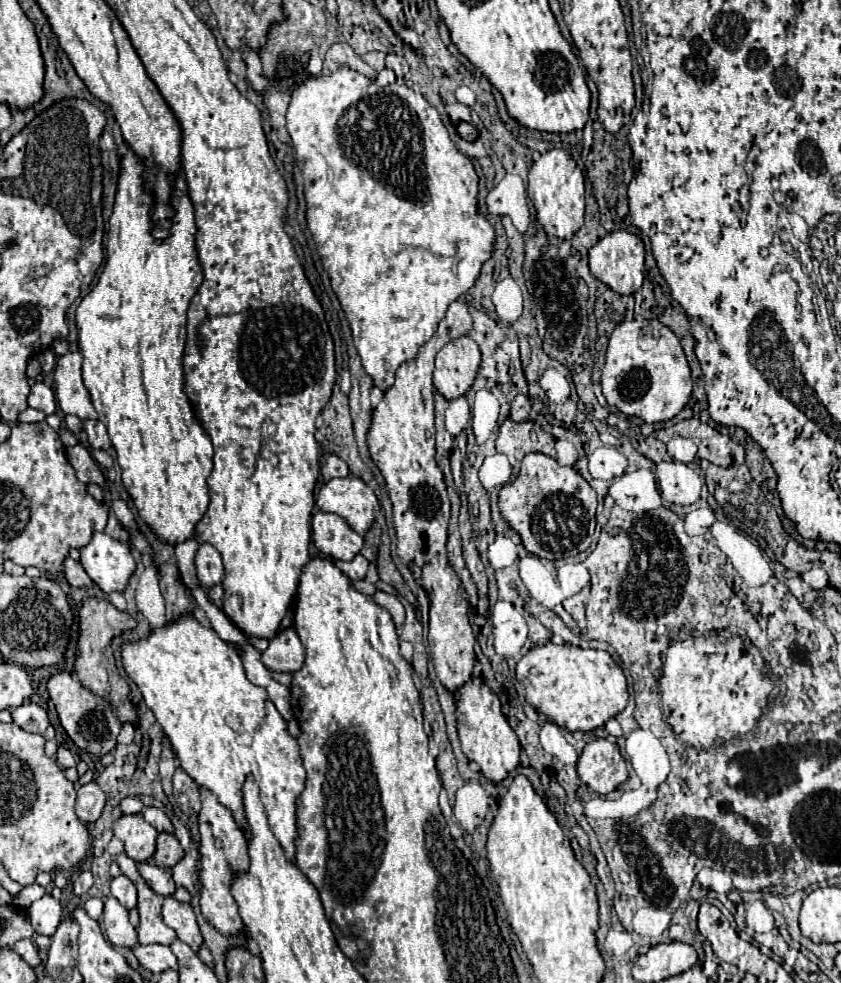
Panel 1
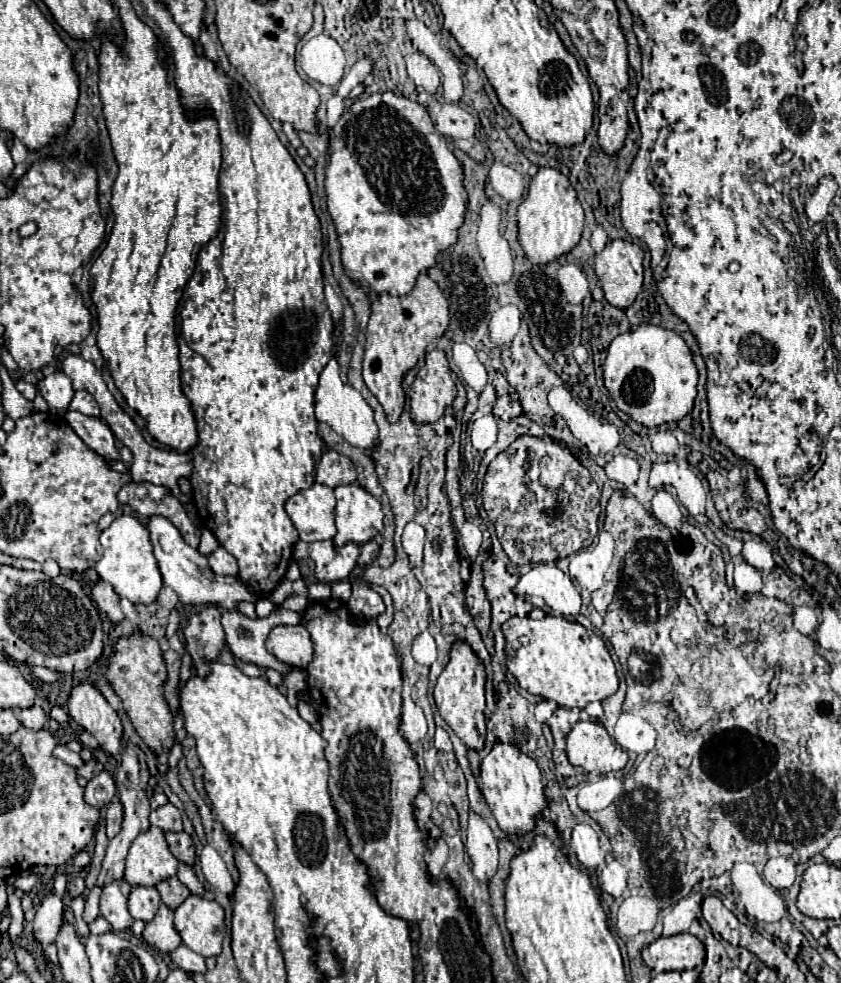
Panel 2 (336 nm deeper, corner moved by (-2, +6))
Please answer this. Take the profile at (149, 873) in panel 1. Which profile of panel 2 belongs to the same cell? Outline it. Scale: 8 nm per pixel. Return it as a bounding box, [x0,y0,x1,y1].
[155,876,191,910]

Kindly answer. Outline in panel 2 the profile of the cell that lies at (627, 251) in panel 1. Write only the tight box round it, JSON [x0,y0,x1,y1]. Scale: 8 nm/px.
[595,238,643,306]

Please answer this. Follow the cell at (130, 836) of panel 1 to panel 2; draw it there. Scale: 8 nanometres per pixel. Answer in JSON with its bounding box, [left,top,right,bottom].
[125,826,177,886]

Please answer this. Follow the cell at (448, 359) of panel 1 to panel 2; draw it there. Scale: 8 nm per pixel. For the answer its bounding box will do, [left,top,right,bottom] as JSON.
[411,348,457,424]

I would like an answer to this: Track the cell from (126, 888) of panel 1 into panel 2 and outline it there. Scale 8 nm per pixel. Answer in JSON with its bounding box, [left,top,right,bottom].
[127,886,161,922]

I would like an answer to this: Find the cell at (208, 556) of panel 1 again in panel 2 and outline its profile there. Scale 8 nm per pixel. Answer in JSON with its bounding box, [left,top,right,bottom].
[209,548,237,576]

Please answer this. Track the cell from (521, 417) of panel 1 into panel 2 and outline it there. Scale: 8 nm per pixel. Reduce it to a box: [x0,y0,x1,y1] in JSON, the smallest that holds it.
[493,394,523,420]

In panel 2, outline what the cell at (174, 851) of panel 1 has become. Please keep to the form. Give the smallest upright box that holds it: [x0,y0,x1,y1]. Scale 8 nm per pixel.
[165,832,195,866]

